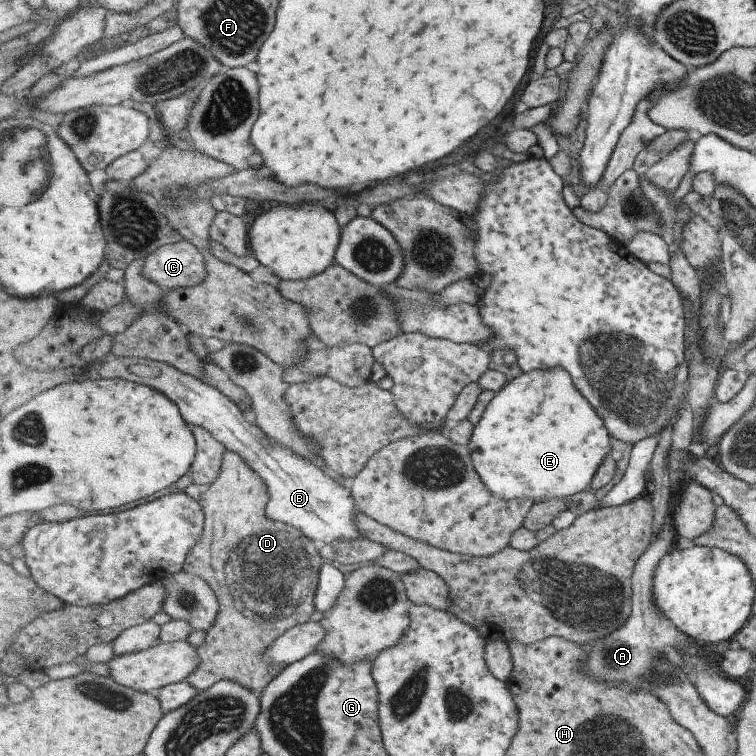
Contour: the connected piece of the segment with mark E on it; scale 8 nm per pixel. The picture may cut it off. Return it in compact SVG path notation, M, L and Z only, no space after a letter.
M555 367L520 372L511 379L496 393L467 446L472 452L475 468L493 494L508 501L525 497L538 503L565 499L591 487L606 456L614 451L611 436L602 415L575 384L571 373L563 367Z

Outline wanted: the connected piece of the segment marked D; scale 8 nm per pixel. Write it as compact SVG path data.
M226 449L225 457L222 460L222 472L219 473L218 479L209 488L202 490L200 502L205 510L206 529L203 533L203 540L199 541L194 549L190 552L186 558L186 565L184 570L188 573L195 573L200 577L203 577L214 588L214 591L218 595L218 601L220 602L220 611L218 612L217 620L214 622L212 629L209 631L205 644L198 647L198 651L201 657L199 668L191 674L187 680L200 691L210 689L215 683L221 682L225 679L233 679L236 683L242 684L250 691L257 693L261 696L262 692L274 681L274 678L281 674L286 666L278 668L277 665L272 665L269 661L265 660L264 652L266 653L272 644L289 629L296 627L297 625L304 625L309 623L311 616L315 614L316 607L316 590L318 589L320 570L327 561L321 558L319 554L320 545L315 542L314 538L307 537L299 528L289 526L287 523L281 521L274 521L266 511L268 502L270 501L271 493L268 489L267 483L260 477L260 474L254 470L251 465L248 465L246 458L236 453L235 451Z

